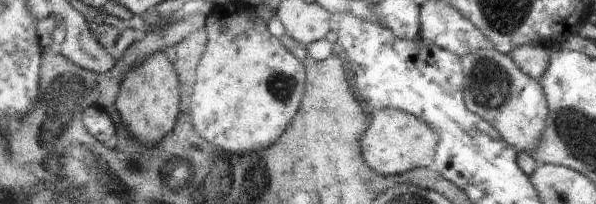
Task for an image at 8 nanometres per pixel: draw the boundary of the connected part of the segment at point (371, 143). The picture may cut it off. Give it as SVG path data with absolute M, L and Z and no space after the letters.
M384 108L375 110L370 116L370 127L362 139L362 155L372 169L395 177L414 168L432 168L438 140L435 131L425 121L394 108Z

